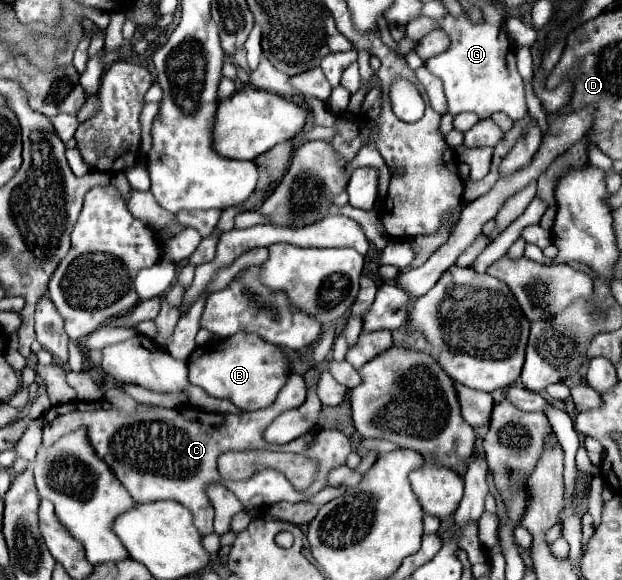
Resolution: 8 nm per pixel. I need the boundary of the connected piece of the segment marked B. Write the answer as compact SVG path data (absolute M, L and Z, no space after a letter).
M237 334L225 340L209 340L189 356L189 382L213 398L225 398L241 410L261 410L273 404L289 376L289 360L279 346L253 334Z

